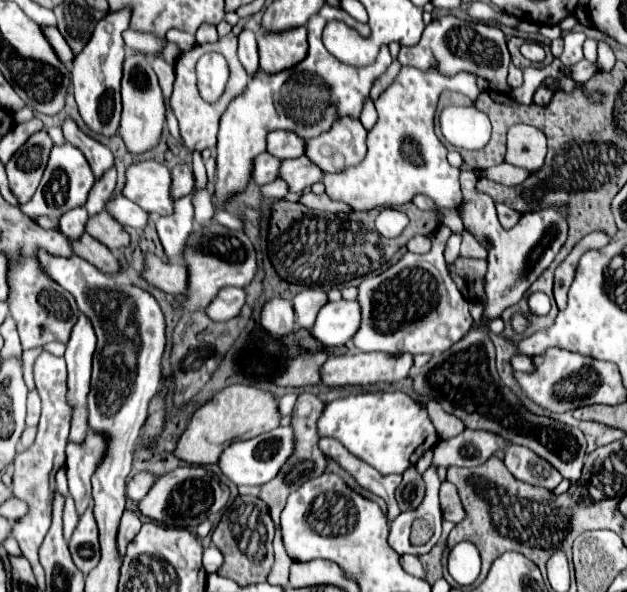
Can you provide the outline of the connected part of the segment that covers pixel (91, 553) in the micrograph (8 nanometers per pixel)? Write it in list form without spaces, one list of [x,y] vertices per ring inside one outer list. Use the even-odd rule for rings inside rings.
[[[90,508],[80,516],[80,522],[70,538],[70,554],[82,574],[88,574],[100,560],[98,528]]]

